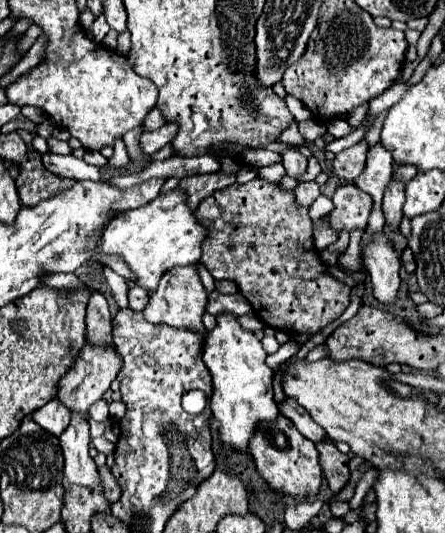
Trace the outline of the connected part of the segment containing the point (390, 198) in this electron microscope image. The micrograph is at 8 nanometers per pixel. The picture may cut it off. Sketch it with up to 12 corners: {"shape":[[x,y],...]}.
{"shape":[[390,181],[382,211],[392,231],[400,229],[404,183]]}

